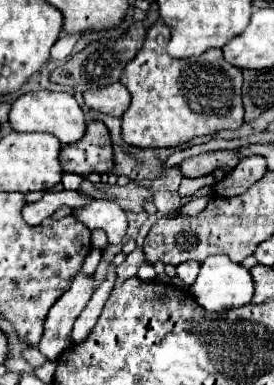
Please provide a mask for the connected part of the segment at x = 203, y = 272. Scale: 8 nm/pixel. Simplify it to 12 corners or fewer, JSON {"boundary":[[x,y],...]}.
{"boundary":[[226,255],[207,257],[191,287],[207,311],[251,303],[253,279]]}

